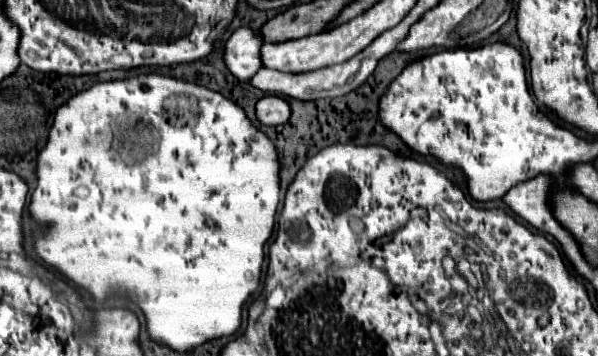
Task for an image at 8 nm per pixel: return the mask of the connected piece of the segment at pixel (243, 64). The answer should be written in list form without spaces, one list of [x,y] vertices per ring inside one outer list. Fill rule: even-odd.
[[[240,27],[232,33],[232,37],[226,41],[226,53],[224,61],[232,75],[236,75],[240,81],[250,81],[256,71],[262,69],[262,35],[250,27]]]

